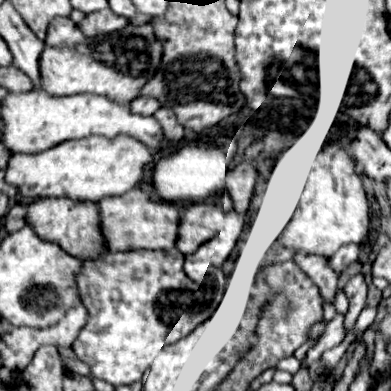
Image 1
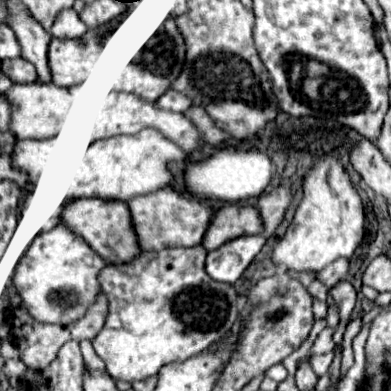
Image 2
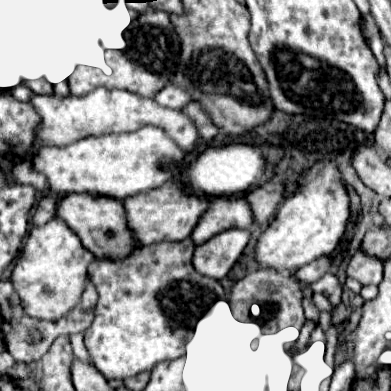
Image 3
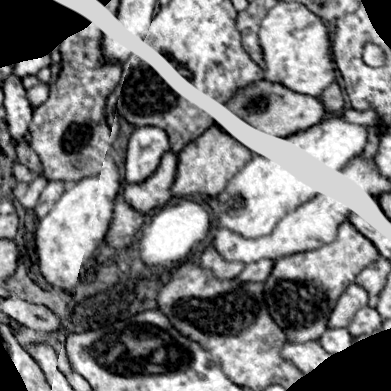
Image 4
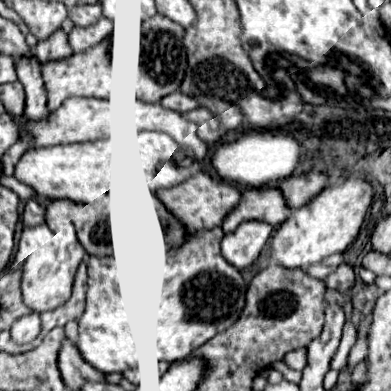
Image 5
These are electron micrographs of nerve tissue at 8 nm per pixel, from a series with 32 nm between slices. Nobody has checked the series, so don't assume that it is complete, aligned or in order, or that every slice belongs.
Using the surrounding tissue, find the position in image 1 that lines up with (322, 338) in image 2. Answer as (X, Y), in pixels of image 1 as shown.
(333, 329)

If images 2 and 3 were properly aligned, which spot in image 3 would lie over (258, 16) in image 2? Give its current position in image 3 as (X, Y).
(252, 13)

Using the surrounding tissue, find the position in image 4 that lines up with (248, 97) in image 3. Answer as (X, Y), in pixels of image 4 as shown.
(190, 305)

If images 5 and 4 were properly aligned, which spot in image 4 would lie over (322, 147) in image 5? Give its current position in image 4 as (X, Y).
(122, 272)

